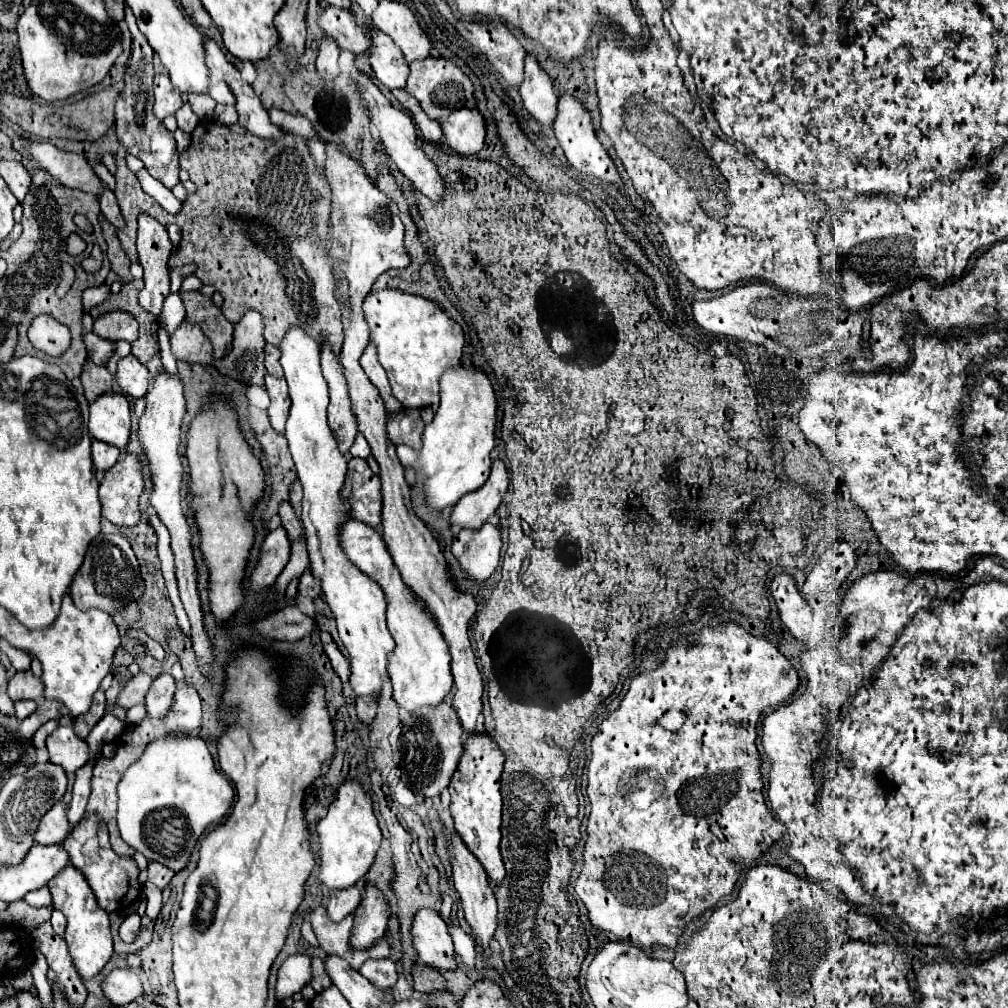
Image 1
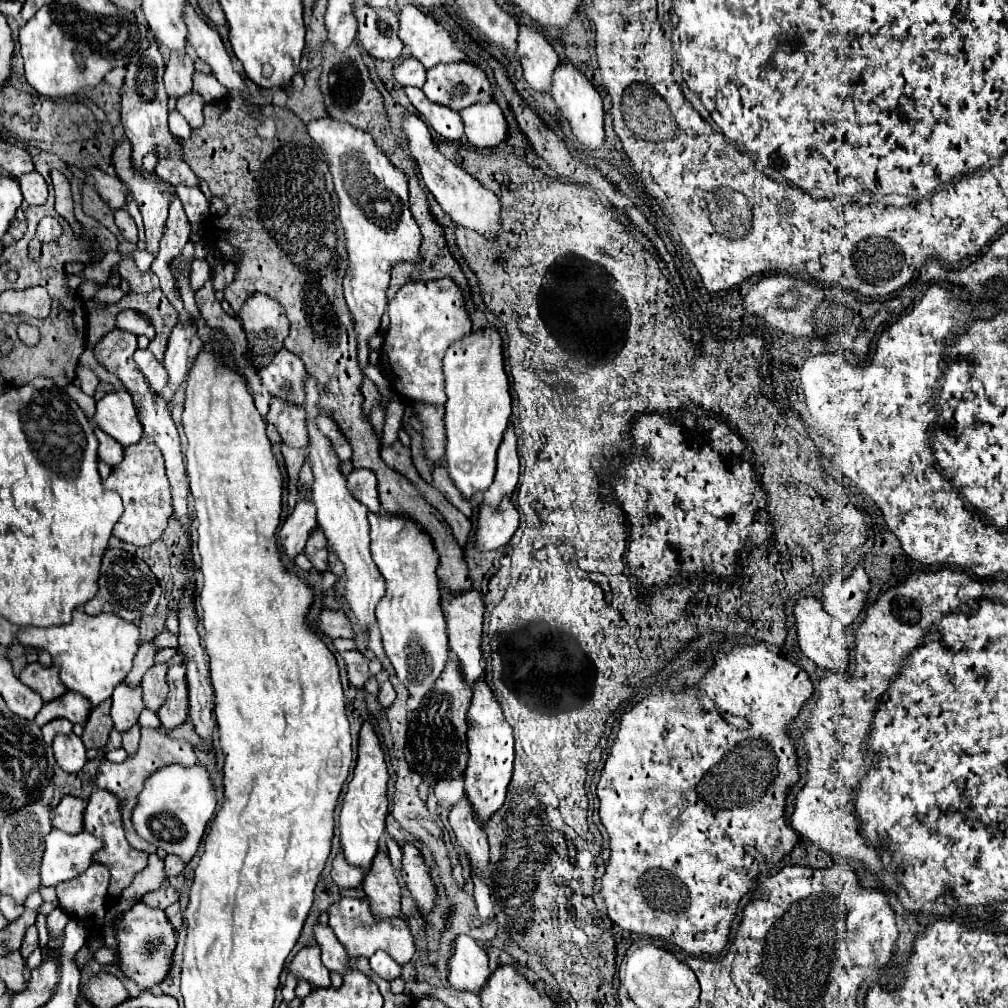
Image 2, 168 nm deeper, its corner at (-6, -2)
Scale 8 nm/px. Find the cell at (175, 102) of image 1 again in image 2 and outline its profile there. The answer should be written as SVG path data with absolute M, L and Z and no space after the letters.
M170 54L170 60L166 64L164 72L164 84L166 84L166 94L168 98L182 98L192 92L192 74L194 74L194 64L192 60L182 60L178 54Z

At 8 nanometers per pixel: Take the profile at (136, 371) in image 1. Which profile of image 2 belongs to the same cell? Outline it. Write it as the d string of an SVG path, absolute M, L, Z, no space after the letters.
M136 350L136 352L134 352L134 362L138 364L138 368L140 368L140 372L144 374L146 382L150 384L150 388L152 388L156 394L160 394L160 392L164 390L166 382L168 382L168 374L166 374L164 366L162 366L162 364L152 356L152 352L148 352L148 350Z

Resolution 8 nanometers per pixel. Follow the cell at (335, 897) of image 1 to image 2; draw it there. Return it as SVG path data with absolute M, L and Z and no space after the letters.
M342 852L334 858L334 866L332 866L332 880L336 882L336 886L344 892L344 890L360 890L362 888L362 880L364 880L364 870L362 868L352 868L350 864L346 864Z

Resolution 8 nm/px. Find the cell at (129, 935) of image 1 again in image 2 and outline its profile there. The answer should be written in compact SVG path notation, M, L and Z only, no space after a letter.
M136 902L128 912L122 914L122 920L116 926L118 938L118 956L122 970L134 978L144 990L162 982L168 974L172 952L176 948L176 930L170 926L164 910L148 908L142 902Z

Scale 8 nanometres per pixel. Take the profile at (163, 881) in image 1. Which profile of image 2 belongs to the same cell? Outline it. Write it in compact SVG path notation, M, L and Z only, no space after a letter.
M168 854L168 856L164 858L164 874L166 874L166 878L178 876L182 870L184 870L184 862L182 862L178 856Z

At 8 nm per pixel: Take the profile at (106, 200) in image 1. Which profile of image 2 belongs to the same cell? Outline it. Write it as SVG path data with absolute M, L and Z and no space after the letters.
M120 208L120 210L114 212L114 218L116 218L116 226L120 228L122 236L128 242L138 242L138 230L136 230L136 224L134 224L132 216L124 208Z

